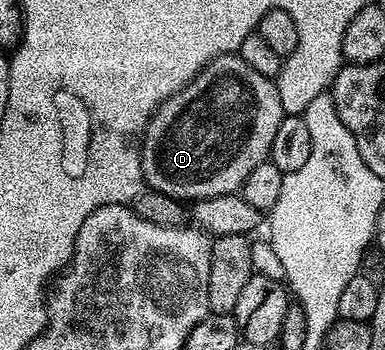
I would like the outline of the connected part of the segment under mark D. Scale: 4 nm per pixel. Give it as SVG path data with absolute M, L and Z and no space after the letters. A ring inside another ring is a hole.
M238 53L217 56L189 85L183 86L172 98L165 100L155 109L155 115L151 117L147 129L141 135L144 183L152 190L168 194L180 200L194 200L196 198L236 193L242 187L245 176L249 176L249 172L253 172L253 168L257 168L257 164L268 161L273 148L273 136L277 136L277 124L281 124L284 116L285 111L281 104L279 88L272 79L261 76L261 72L256 72L255 69L249 68L249 64L245 64L245 60L241 60Z

